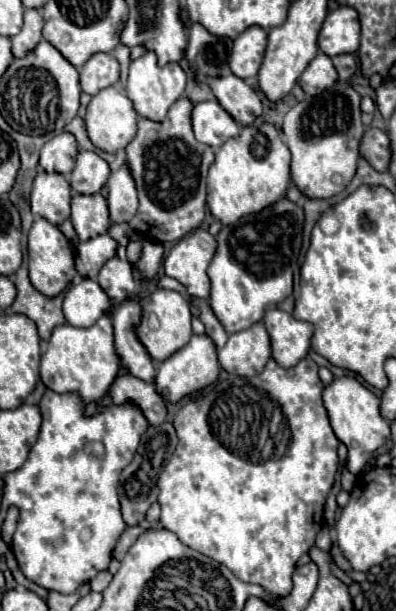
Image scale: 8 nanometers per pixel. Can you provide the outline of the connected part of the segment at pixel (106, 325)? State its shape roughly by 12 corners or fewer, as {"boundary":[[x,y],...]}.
{"boundary":[[113,323],[53,329],[41,381],[99,401],[121,359]]}

